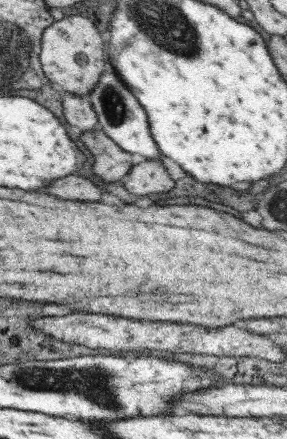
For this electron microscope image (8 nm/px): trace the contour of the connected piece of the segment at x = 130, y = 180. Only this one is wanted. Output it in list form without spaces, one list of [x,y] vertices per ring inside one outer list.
[[[161,159],[143,161],[133,165],[125,176],[125,188],[131,194],[161,194],[175,186],[169,171]]]

